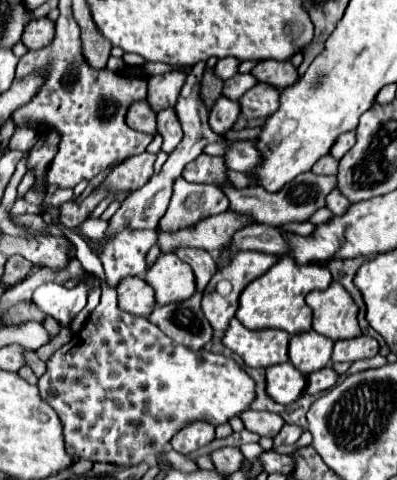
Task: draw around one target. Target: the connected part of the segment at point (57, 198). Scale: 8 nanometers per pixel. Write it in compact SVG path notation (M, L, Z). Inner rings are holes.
M58 188L53 194L46 192L44 203L47 205L60 206L64 202L69 201L73 197L73 189Z

